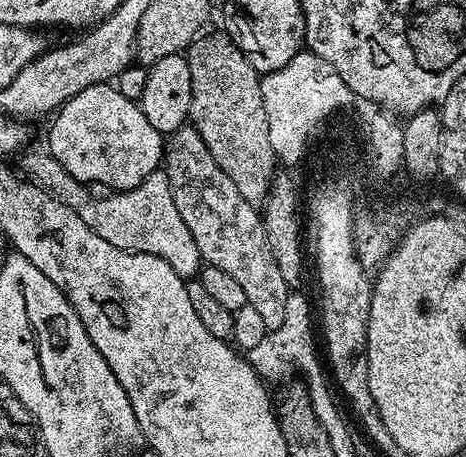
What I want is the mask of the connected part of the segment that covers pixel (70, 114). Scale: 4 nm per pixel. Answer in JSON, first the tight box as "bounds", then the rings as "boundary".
{"bounds":[46,83,164,192],"boundary":[[[110,83],[81,90],[64,102],[53,119],[47,132],[46,151],[82,184],[103,184],[108,190],[124,192],[141,186],[164,163],[164,133],[153,130],[142,107]]]}

